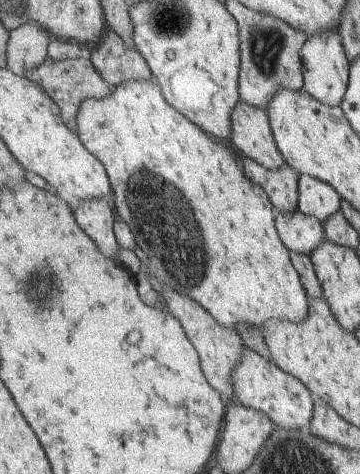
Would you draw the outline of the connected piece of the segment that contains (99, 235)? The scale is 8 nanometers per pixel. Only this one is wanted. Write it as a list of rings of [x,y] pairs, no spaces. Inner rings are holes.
[[[104,198],[82,200],[74,209],[74,213],[77,222],[98,243],[98,247],[122,266],[118,257],[121,245],[115,234],[116,215],[108,205],[108,200]]]

